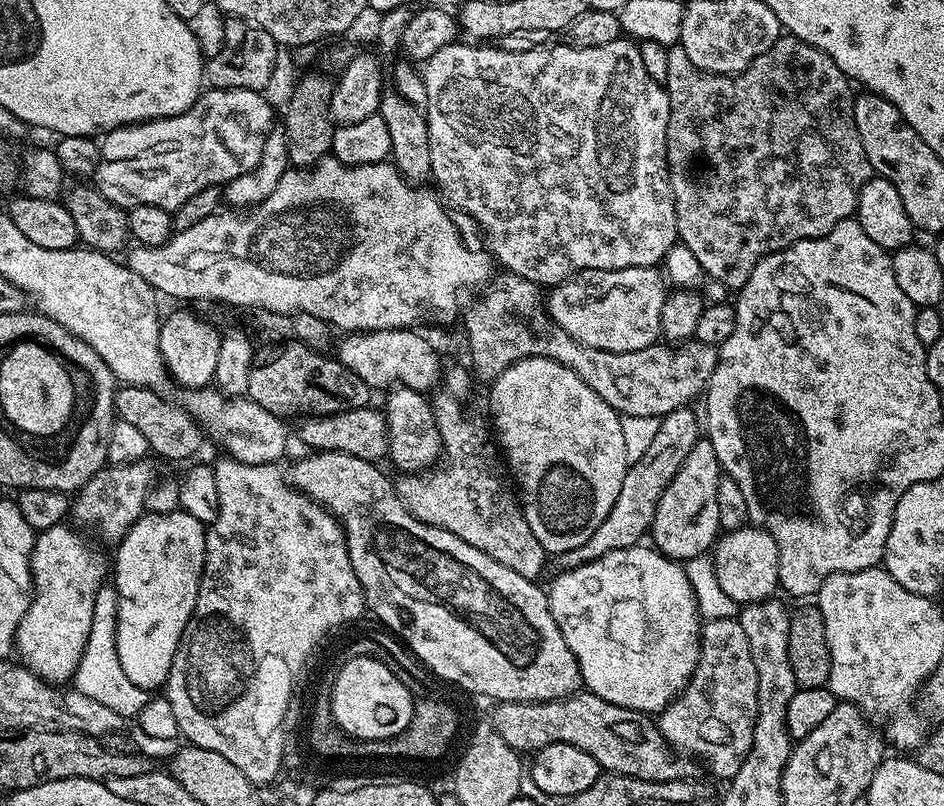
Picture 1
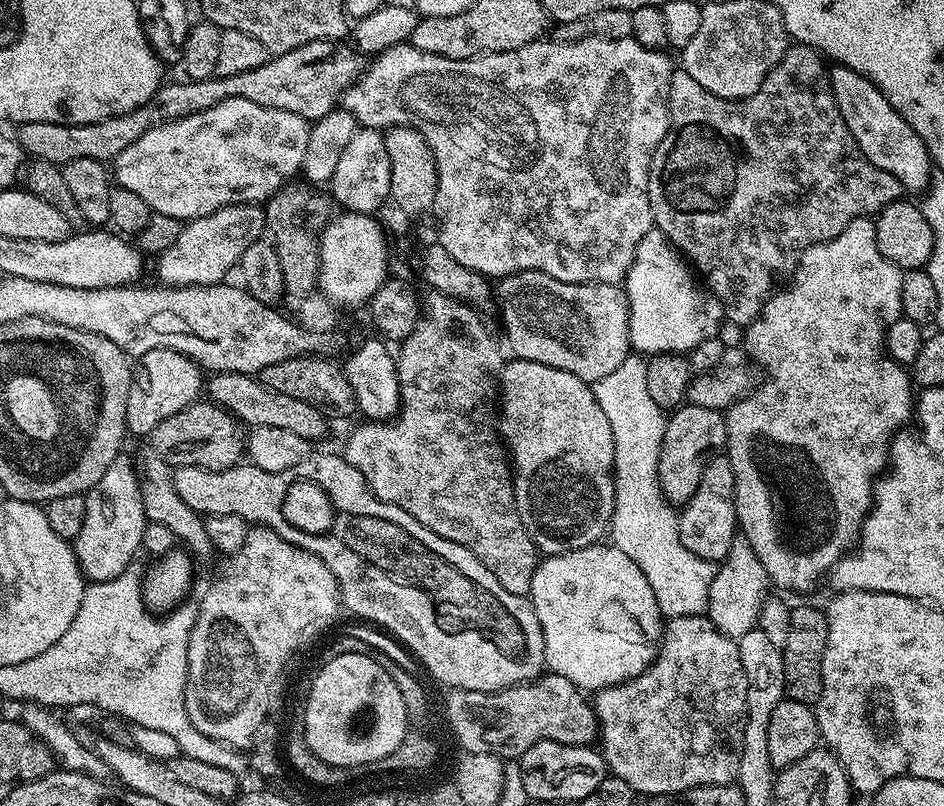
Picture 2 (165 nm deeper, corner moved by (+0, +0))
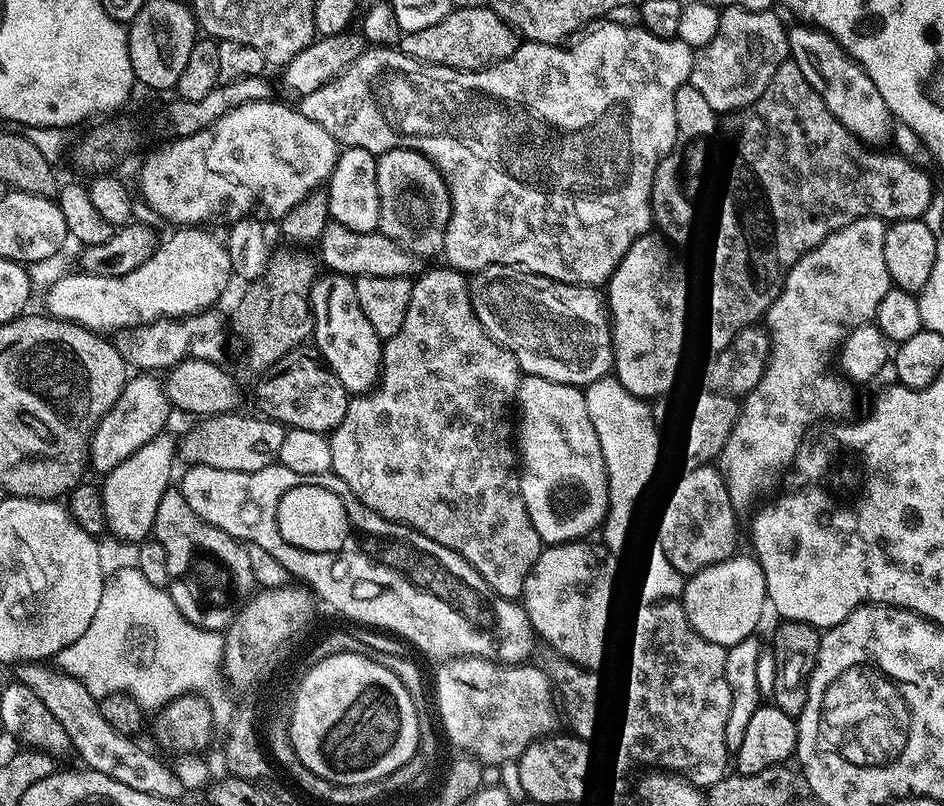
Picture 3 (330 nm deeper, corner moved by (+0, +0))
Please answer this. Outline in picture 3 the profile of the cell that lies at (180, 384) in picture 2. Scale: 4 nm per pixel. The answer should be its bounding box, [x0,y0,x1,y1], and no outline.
[87,374,170,474]

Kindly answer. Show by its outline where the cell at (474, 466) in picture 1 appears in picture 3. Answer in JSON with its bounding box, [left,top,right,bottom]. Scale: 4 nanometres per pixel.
[328,266,542,600]

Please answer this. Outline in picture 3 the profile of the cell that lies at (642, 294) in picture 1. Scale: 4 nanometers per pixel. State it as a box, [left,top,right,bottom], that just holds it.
[468,264,614,386]

